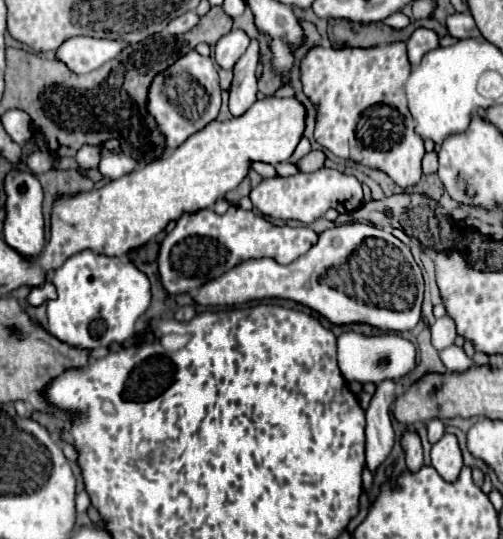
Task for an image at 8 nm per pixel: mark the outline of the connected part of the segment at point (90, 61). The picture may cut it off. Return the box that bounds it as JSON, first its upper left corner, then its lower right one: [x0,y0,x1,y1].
[55,37,121,73]

